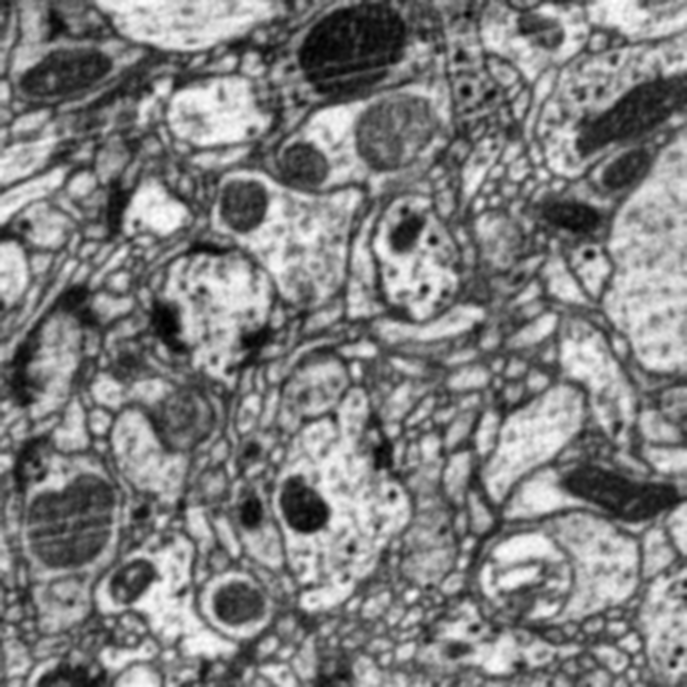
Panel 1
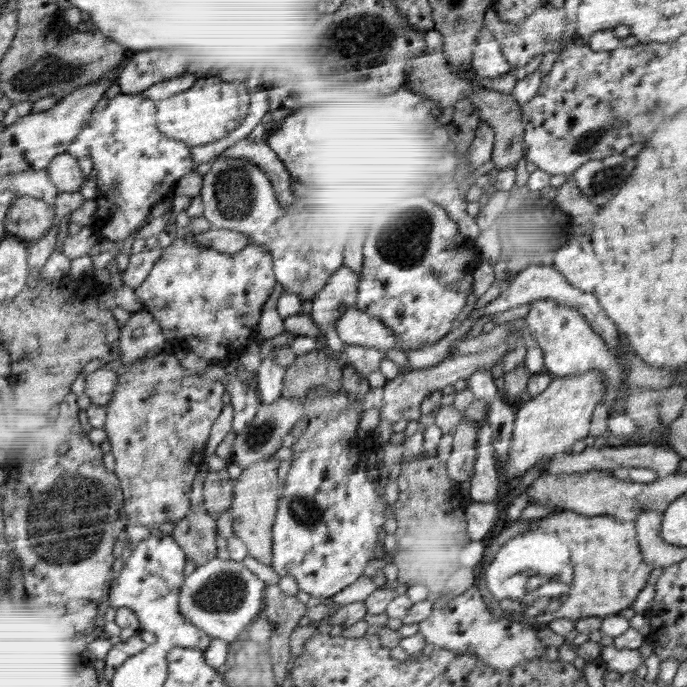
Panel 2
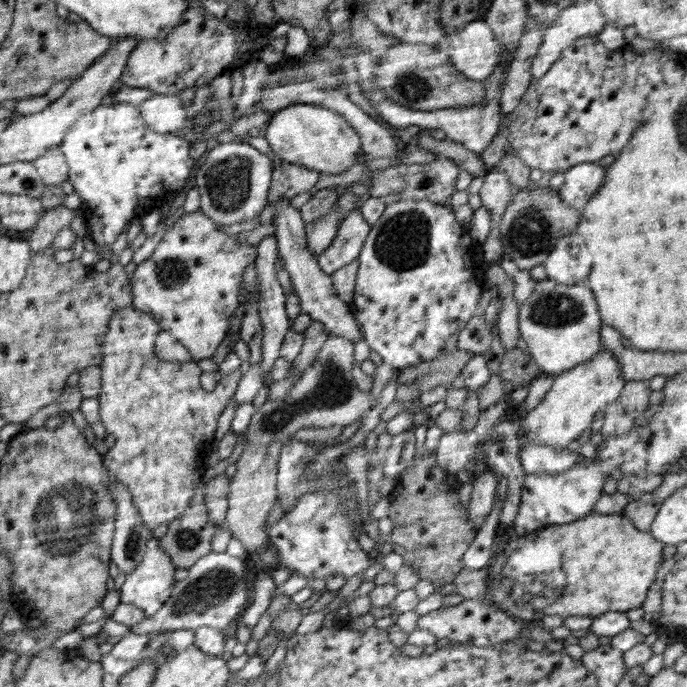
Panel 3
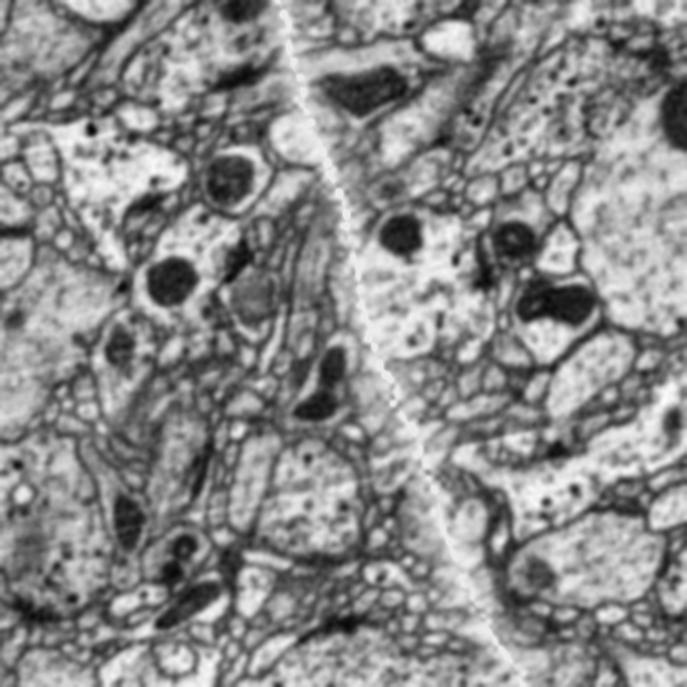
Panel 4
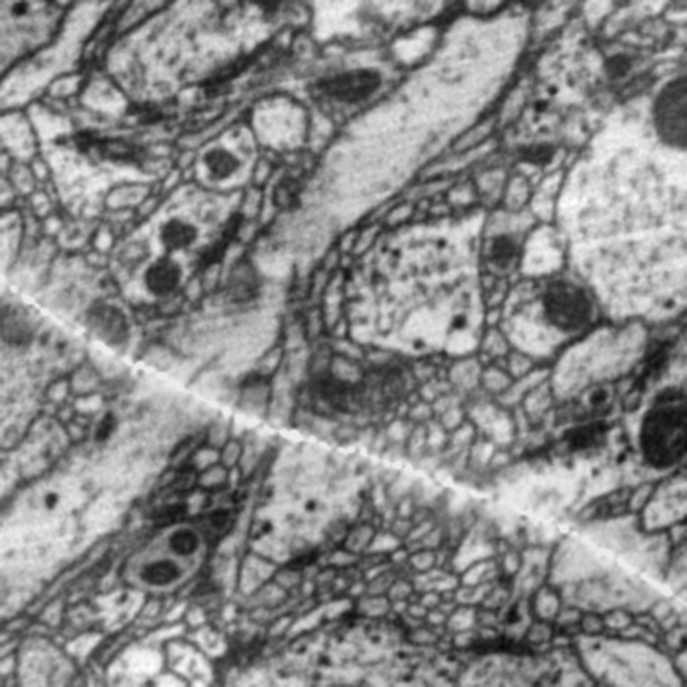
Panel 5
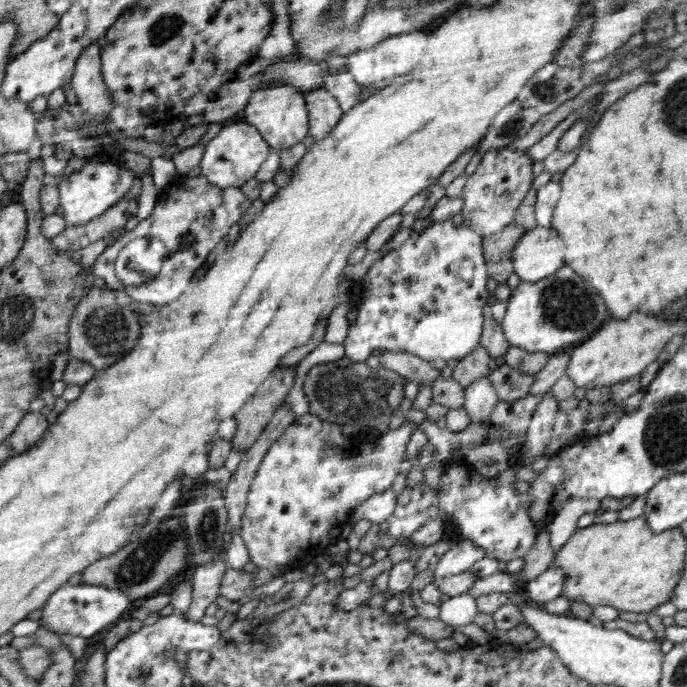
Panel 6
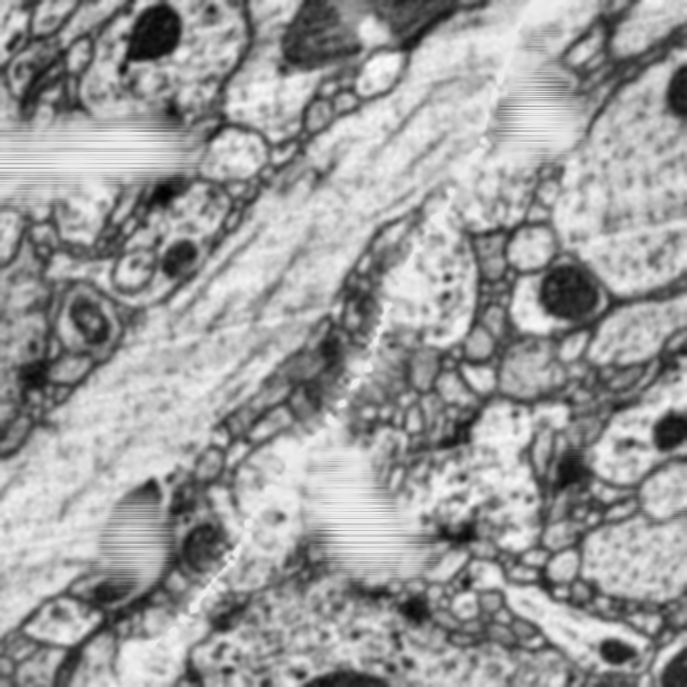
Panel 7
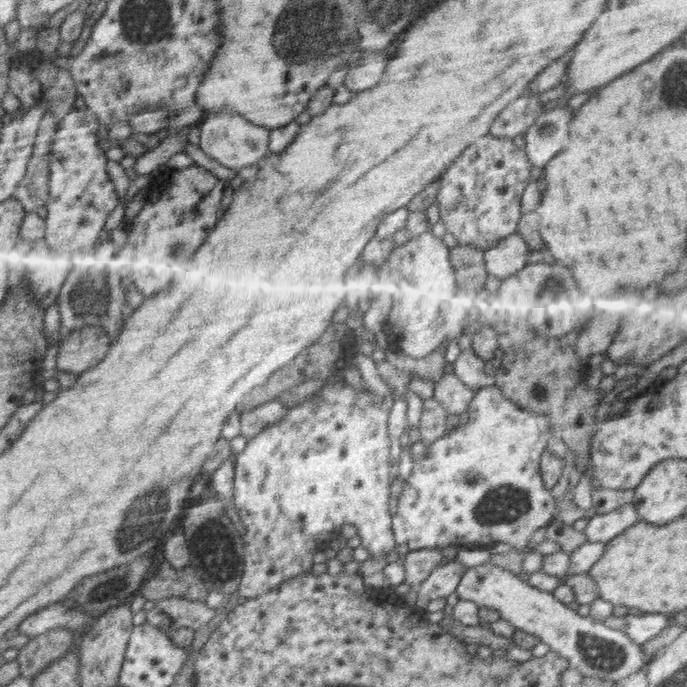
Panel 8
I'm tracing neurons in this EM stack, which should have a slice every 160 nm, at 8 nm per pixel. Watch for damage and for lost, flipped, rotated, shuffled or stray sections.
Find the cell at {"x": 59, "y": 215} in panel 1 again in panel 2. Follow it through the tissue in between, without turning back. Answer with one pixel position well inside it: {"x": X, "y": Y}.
{"x": 30, "y": 219}

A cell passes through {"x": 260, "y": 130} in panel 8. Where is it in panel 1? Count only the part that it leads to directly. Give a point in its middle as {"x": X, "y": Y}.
{"x": 302, "y": 237}

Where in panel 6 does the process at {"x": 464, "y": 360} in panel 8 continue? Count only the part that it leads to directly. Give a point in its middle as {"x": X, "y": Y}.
{"x": 480, "y": 399}

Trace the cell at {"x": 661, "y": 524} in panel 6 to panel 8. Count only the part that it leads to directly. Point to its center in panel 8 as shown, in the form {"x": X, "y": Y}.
{"x": 670, "y": 489}

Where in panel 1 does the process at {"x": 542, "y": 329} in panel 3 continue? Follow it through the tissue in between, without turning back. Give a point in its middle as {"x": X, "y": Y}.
{"x": 584, "y": 358}

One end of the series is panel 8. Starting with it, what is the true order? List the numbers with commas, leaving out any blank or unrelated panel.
8, 7, 6, 5, 4, 3, 2, 1

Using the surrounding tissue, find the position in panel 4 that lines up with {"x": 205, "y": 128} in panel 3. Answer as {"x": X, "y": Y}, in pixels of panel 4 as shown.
{"x": 207, "y": 134}

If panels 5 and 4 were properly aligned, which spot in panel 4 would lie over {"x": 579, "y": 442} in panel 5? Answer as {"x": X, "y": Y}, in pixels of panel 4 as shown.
{"x": 584, "y": 439}

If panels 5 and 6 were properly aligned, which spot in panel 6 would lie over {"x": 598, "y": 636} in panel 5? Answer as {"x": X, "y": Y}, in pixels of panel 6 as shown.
{"x": 591, "y": 633}

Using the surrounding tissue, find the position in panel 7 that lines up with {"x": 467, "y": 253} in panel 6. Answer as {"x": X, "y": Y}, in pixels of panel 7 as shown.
{"x": 471, "y": 245}

